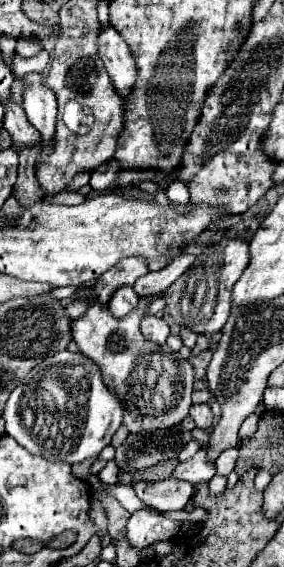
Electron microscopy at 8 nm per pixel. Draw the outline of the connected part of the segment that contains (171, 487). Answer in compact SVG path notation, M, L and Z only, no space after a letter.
M174 476L164 478L160 482L138 480L132 488L144 504L160 512L182 510L192 498L192 484L186 484L184 480L178 480Z

